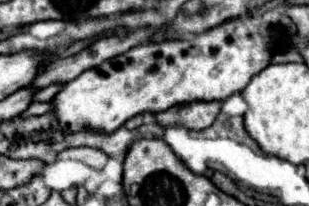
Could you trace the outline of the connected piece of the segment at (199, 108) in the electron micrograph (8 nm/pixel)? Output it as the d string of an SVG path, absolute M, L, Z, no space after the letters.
M194 101L194 103L174 105L166 111L160 111L156 115L156 119L162 127L184 125L188 129L200 131L200 129L210 127L218 113L220 113L220 103L218 101Z

